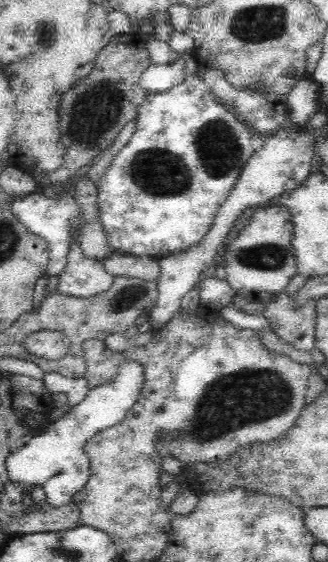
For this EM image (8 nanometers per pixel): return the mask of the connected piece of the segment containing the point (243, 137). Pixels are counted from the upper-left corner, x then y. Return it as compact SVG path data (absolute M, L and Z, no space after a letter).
M202 72L194 75L186 75L183 83L162 93L148 94L145 101L139 107L139 115L136 118L135 131L130 141L118 150L111 159L109 166L97 179L96 218L102 226L109 248L112 253L123 253L130 257L151 257L155 260L168 257L180 250L185 250L192 244L197 244L205 236L206 230L211 224L211 219L216 215L218 207L226 201L228 192L234 187L244 164L254 153L250 134L250 127L242 121L233 111L215 100L214 95L208 90L208 86L202 80Z

